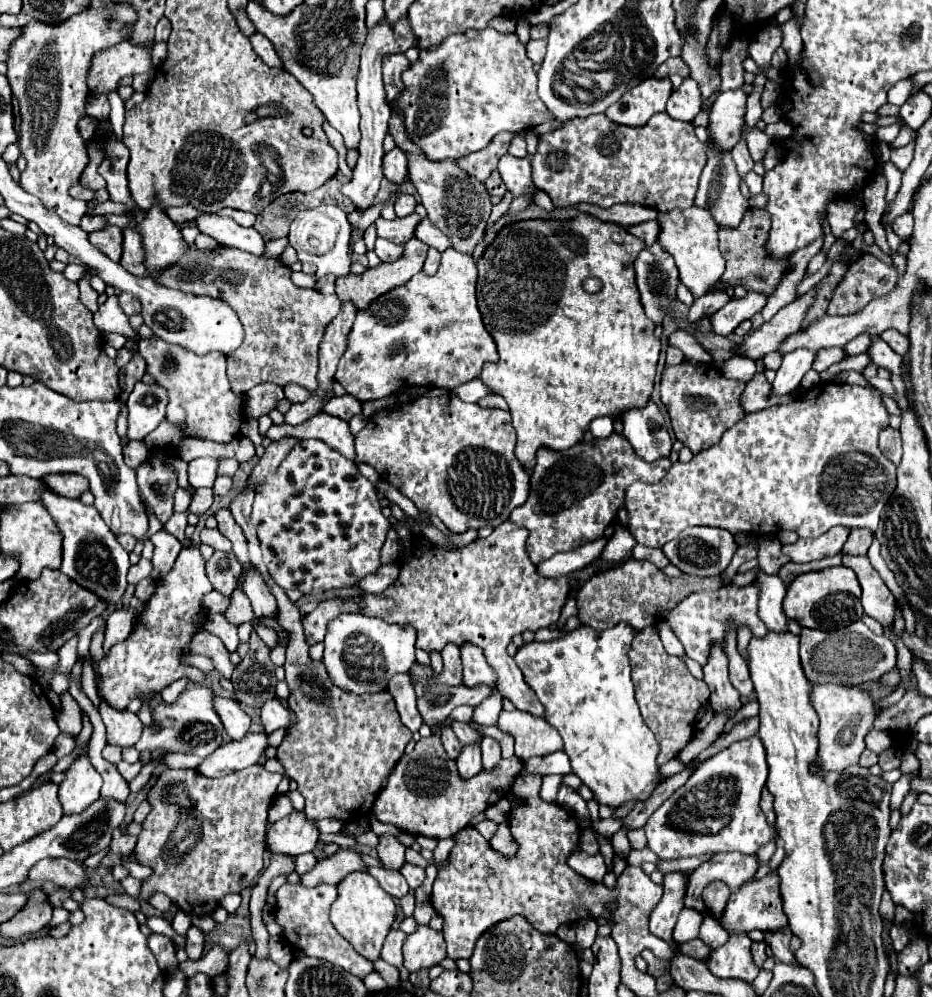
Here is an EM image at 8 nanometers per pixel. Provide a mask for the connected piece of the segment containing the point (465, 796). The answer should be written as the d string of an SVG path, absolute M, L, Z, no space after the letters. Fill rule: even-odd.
M439 735L419 739L415 749L403 755L389 775L387 787L379 793L373 813L383 823L393 823L409 835L425 835L433 839L449 839L459 829L467 827L471 819L495 805L513 785L515 777L523 771L525 761L519 757L501 759L495 769L483 769L471 779L459 777L457 763L447 757Z

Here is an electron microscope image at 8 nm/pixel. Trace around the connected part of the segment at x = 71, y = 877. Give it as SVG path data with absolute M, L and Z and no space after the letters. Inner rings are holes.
M47 858L39 863L35 863L29 869L29 879L33 881L55 881L57 885L73 891L75 887L79 887L87 875L85 868L77 861L63 858Z

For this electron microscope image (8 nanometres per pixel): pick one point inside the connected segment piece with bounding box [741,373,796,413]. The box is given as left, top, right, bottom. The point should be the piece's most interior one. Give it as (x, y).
(758, 394)

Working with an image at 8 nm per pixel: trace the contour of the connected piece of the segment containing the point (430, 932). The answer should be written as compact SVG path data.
M417 925L415 933L411 933L403 945L403 955L409 973L441 963L447 957L443 931L435 931L429 925Z

